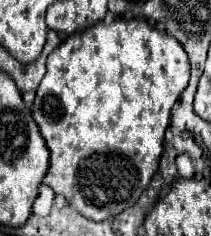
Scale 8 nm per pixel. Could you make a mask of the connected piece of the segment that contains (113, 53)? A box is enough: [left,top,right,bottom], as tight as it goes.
[32,16,190,220]

